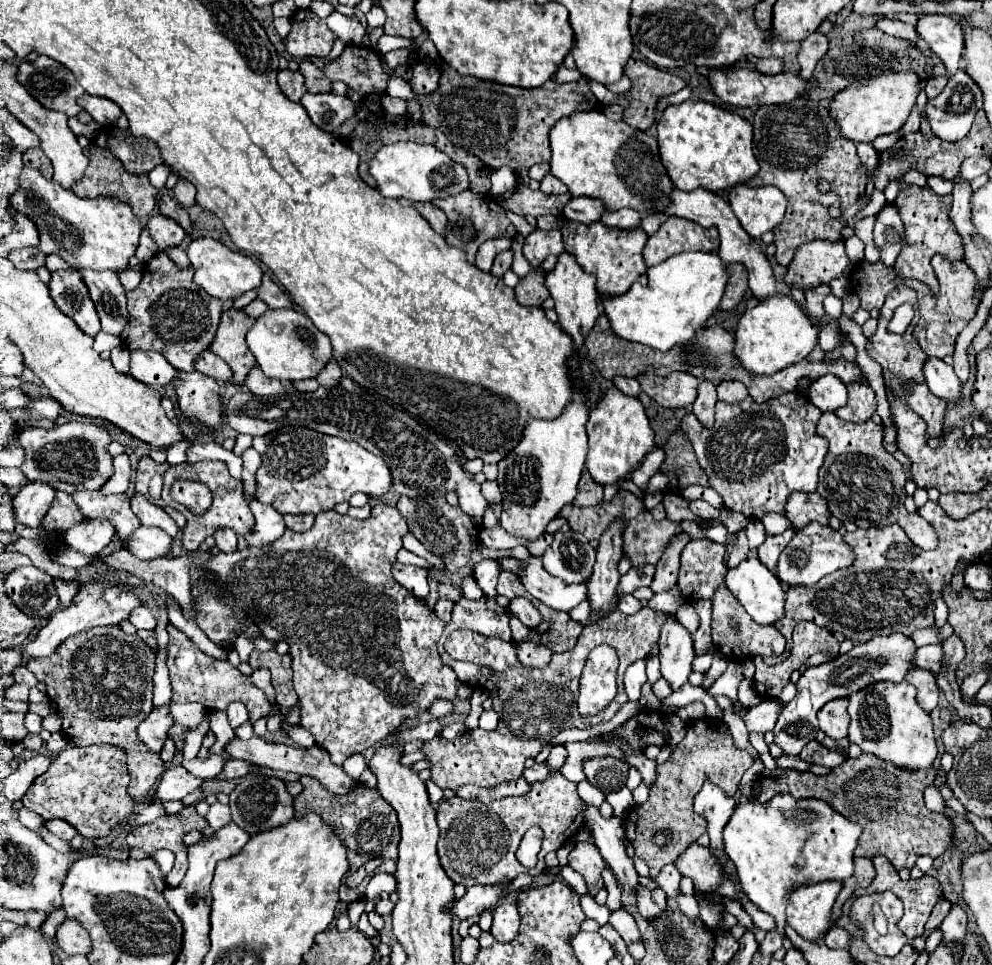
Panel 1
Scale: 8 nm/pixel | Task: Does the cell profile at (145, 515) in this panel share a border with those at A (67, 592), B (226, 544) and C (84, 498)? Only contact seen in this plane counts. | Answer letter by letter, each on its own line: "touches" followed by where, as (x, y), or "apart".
A: apart
B: apart
C: touches (134, 513)

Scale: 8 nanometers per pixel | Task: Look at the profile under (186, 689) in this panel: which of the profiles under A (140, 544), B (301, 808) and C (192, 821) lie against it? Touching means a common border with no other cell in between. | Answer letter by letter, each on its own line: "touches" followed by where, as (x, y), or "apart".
A: apart
B: apart
C: apart

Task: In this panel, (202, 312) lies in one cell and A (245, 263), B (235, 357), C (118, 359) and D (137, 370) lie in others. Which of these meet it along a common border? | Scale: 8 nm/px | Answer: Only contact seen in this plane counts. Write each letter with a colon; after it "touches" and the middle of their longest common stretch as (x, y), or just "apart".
A: touches (201, 287)
B: touches (216, 330)
C: touches (127, 347)
D: touches (159, 354)

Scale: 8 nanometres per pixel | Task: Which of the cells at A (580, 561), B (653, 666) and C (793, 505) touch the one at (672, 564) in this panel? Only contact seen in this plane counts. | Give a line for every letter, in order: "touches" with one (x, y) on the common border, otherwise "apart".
A: apart
B: apart
C: apart

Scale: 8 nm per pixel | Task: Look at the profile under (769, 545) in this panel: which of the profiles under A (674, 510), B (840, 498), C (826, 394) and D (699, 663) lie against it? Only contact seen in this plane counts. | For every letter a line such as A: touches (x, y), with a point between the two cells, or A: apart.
A: apart
B: apart
C: apart
D: apart

